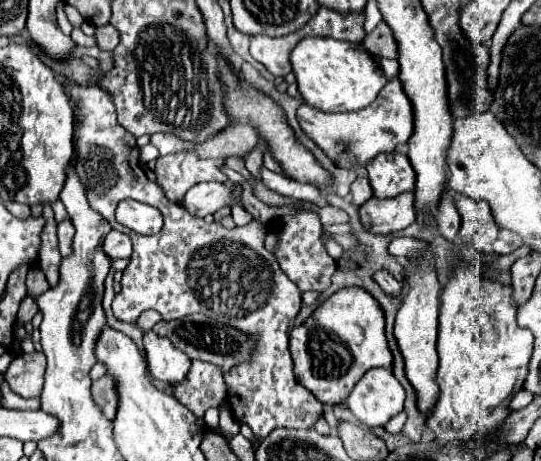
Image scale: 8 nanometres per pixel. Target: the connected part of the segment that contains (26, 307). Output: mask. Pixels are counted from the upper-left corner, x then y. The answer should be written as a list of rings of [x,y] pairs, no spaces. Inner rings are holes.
[[[25,298],[23,302],[21,302],[21,308],[19,308],[19,316],[17,316],[17,320],[21,322],[21,324],[27,324],[35,314],[37,314],[37,304],[35,304],[35,300],[33,298]]]

